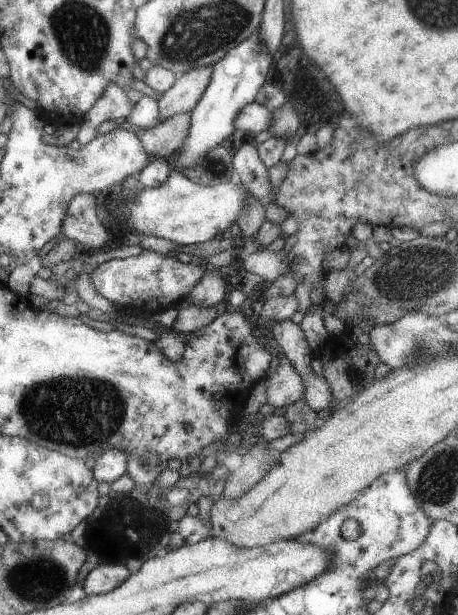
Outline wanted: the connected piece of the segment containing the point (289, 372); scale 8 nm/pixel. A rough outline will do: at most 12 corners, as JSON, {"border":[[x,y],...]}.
{"border":[[284,355],[266,372],[267,403],[284,408],[303,398],[300,375]]}

